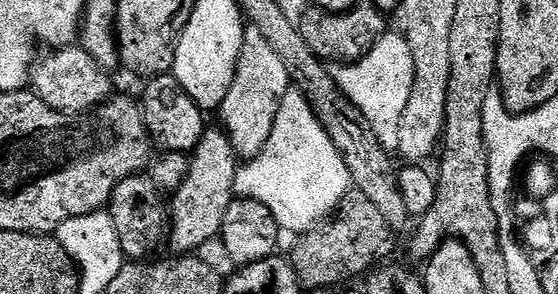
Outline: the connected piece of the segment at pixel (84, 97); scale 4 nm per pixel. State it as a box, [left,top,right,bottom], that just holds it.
[30,44,113,113]

